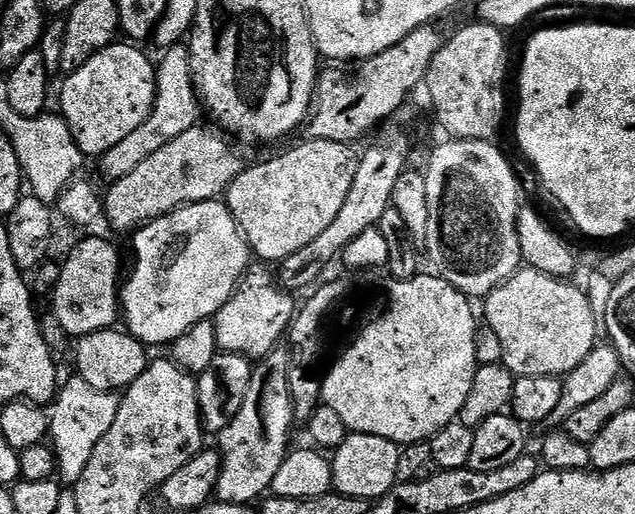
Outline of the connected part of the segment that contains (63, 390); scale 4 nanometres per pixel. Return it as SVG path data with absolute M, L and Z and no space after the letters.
M72 377L60 386L49 411L49 443L55 448L55 459L59 463L57 475L64 484L75 484L81 473L85 473L85 465L89 465L89 457L93 457L97 441L101 441L101 437L109 433L113 421L117 421L119 401L120 396L116 392L93 389L89 381L78 377Z

